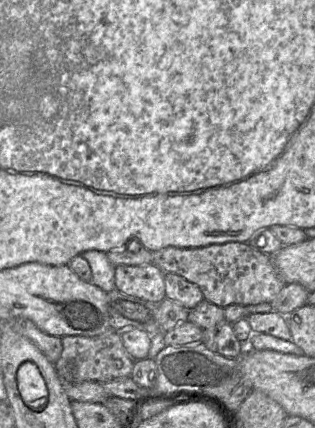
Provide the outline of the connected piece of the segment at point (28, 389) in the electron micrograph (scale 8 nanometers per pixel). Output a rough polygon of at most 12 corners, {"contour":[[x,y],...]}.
{"contour":[[32,362],[16,373],[24,403],[42,410],[48,401],[46,383]]}

